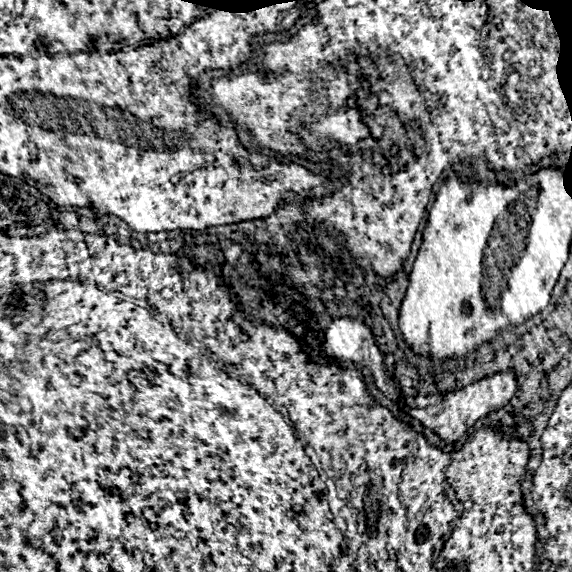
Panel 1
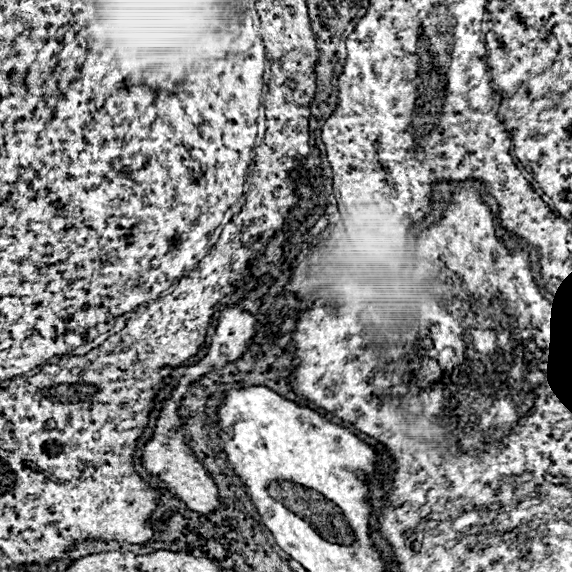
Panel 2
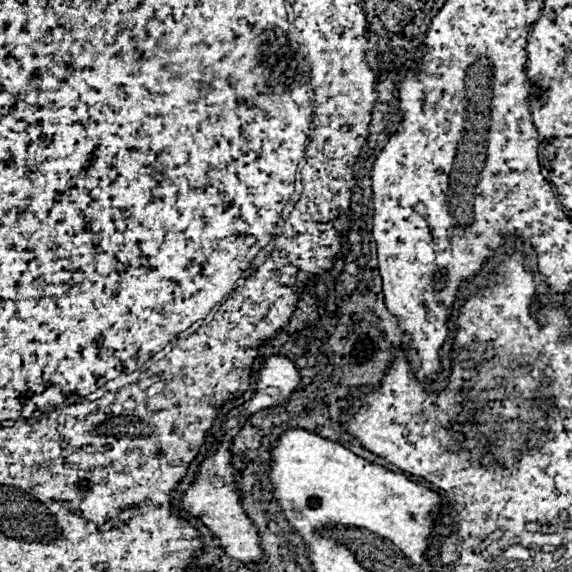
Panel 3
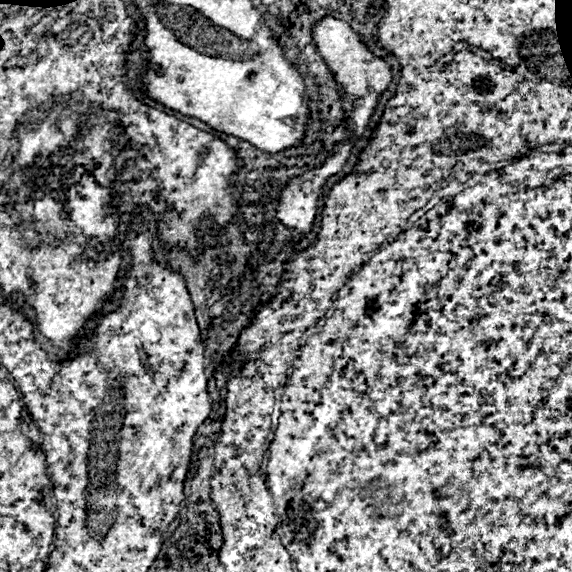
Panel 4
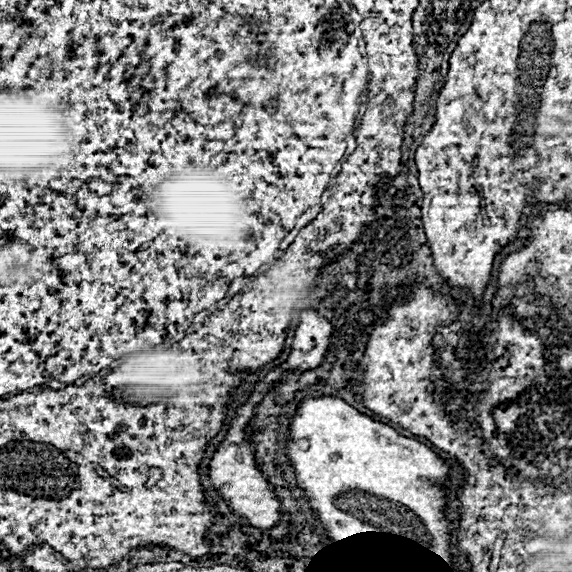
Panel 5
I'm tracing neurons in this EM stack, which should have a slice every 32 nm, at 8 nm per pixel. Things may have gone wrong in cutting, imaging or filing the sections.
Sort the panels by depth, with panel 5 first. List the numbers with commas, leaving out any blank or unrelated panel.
5, 2, 4, 1, 3

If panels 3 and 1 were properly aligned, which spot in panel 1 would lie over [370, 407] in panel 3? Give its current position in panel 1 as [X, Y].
[370, 241]

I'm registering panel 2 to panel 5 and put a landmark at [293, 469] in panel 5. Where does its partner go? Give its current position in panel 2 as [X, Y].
[221, 455]

